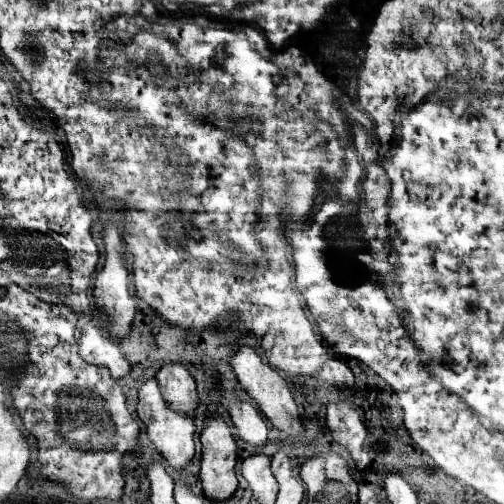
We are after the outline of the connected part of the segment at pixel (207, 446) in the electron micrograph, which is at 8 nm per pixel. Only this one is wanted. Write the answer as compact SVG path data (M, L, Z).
M208 413L208 421L202 431L202 467L200 481L204 497L210 501L226 501L238 489L234 475L236 465L236 443L230 435L226 421Z

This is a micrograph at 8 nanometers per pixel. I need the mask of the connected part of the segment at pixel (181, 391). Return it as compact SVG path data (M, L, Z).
M174 363L164 365L158 371L156 381L158 381L162 397L170 409L174 409L178 413L186 413L188 417L194 417L194 411L200 405L198 393L196 393L196 383L182 365L174 365Z

